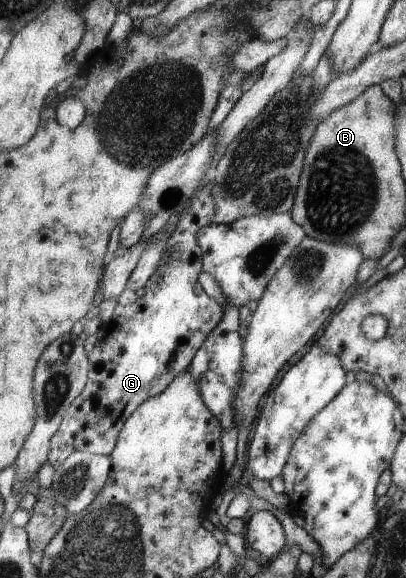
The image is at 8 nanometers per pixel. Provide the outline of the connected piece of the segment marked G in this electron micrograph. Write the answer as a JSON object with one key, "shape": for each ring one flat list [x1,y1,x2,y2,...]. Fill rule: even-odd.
{"shape":[[212,181,209,182,209,185,205,185,205,187,203,187,198,194,194,194,194,197,189,201,189,205,185,205,187,209,179,215,179,223,177,223,177,227,171,231,169,239,167,239,167,247,165,247,165,251,163,253,163,257,161,257,157,271,144,285,145,294,138,297,132,305,123,306,118,303,113,311,111,321,103,323,102,327,97,333,95,333,95,335,88,336,83,342,88,359,88,379,85,389,73,400,73,403,69,405,59,425,59,429,55,432,55,435,51,437,47,463,52,465,54,468,59,467,59,465,61,465,61,463,63,463,63,461,65,461,65,459,67,459,67,457,69,457,69,455,71,455,74,451,80,450,81,452,110,456,114,451,114,447,118,443,118,435,121,433,122,427,125,423,129,421,130,415,133,414,134,411,142,405,142,403,145,403,147,399,151,399,156,395,162,394,163,391,165,391,167,387,174,382,174,379,177,378,178,375,181,375,188,370,191,365,191,360,195,357,195,353,197,353,197,349,203,345,203,341,205,341,209,333,211,333,211,331,219,325,219,321,221,321,221,317,223,317,223,306,219,305,215,299,209,297,203,288,201,288,201,285,197,282,197,277,199,277,199,274,202,272,203,254,202,247,199,247,198,244,198,233,202,227,205,227,207,224,211,224,213,222,215,211,217,210,214,195,211,195,211,187,213,187]]}

